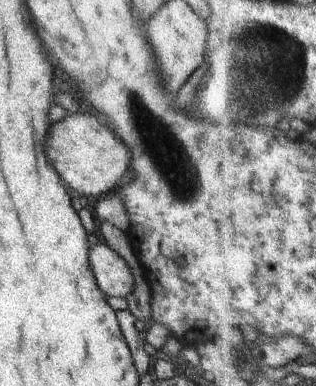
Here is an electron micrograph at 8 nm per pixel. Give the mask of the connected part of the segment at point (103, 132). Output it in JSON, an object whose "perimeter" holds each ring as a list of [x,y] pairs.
{"perimeter":[[[82,112],[72,113],[62,122],[52,124],[46,158],[56,168],[62,182],[84,194],[90,202],[116,192],[131,165],[129,148],[106,125]]]}

